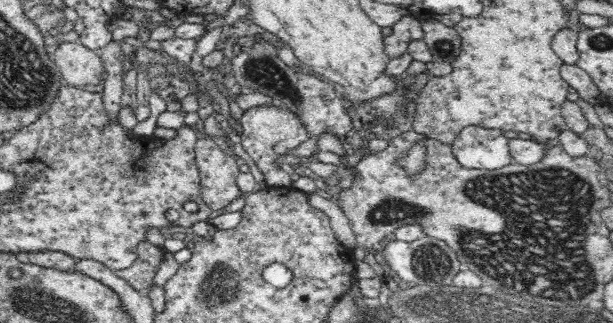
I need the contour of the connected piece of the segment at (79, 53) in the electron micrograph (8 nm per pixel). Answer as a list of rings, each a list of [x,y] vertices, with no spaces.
[[[64,42],[58,45],[52,59],[68,86],[98,85],[105,71],[98,52],[88,50],[82,43]]]

